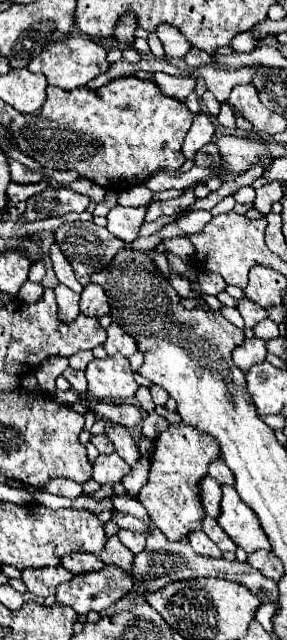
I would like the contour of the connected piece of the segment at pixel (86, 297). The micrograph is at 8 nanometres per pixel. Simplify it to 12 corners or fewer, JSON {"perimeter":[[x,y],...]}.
{"perimeter":[[88,284],[80,312],[94,318],[110,314],[102,286]]}

